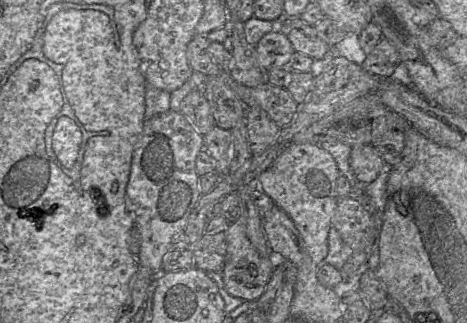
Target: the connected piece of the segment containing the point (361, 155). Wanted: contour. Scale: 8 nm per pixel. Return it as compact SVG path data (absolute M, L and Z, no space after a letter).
M356 145L352 147L349 163L356 180L362 186L371 184L387 167L382 157L372 146Z

